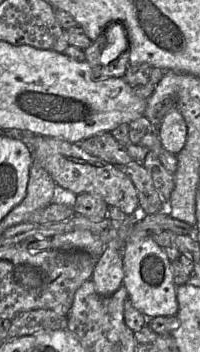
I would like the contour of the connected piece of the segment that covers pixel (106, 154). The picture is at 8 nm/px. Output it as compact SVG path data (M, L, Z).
M110 132L93 135L78 144L89 154L114 165L125 165L133 161L127 148L120 144Z

